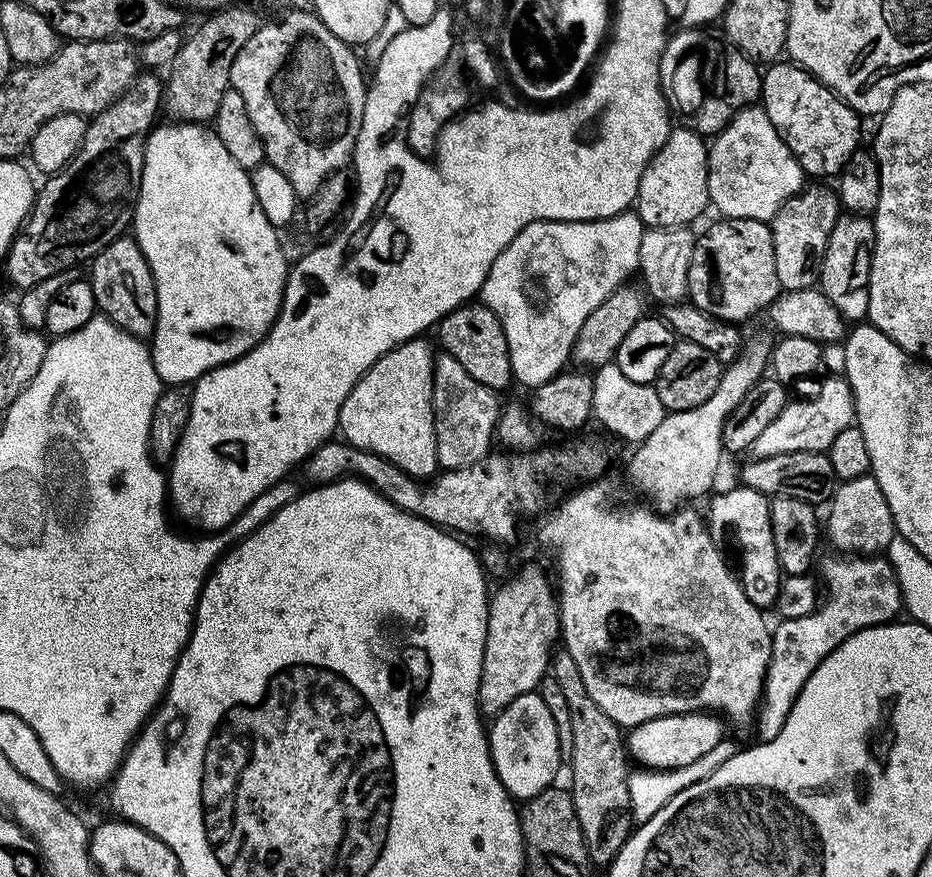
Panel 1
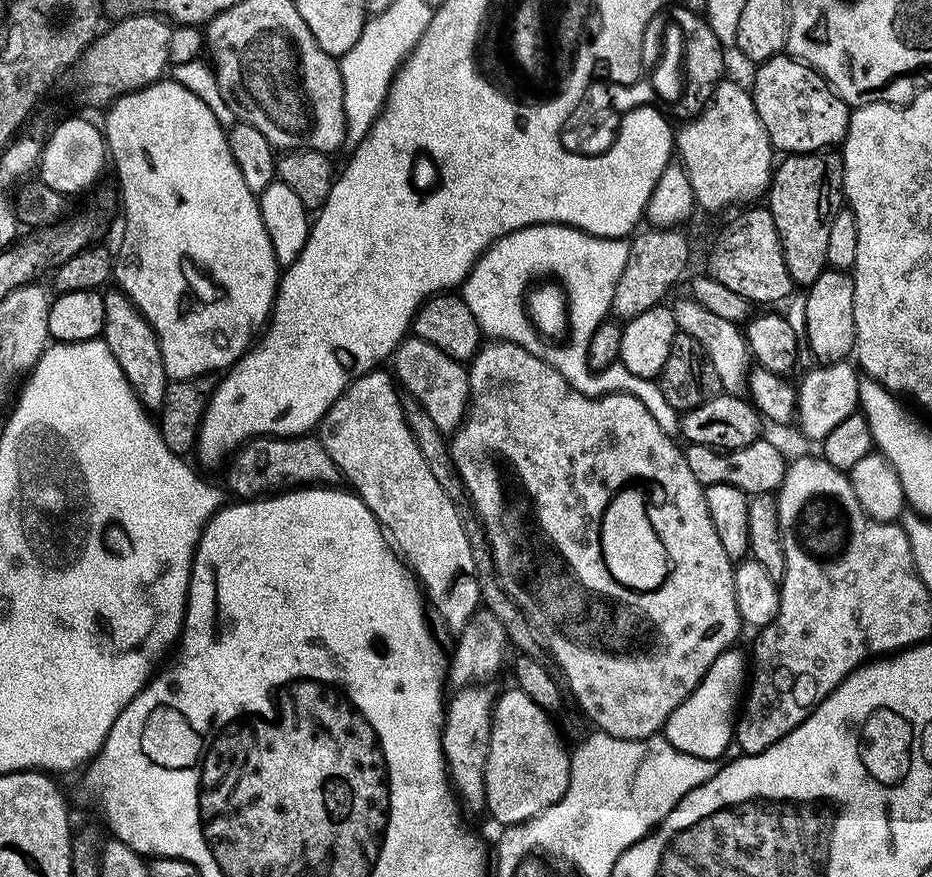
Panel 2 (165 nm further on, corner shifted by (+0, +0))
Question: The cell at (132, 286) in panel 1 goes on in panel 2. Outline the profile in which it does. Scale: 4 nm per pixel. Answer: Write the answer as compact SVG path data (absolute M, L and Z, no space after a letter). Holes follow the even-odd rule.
M111 290L103 295L106 306L106 318L103 319L101 337L108 352L113 354L117 367L130 384L133 395L142 408L150 412L158 412L165 398L165 390L170 383L162 360L161 348L157 342L156 332L148 324L148 320L133 306L128 296L119 290Z

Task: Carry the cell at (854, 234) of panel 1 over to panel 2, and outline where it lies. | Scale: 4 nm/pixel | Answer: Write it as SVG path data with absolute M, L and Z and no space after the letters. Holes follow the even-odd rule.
M825 270L806 288L806 348L817 365L842 364L853 355L856 346L854 330L854 282L844 270Z

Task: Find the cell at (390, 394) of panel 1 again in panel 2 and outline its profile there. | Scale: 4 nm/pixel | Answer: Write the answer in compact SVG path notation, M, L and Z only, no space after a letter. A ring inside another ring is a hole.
M373 370L354 380L320 421L318 435L322 446L326 446L326 454L334 458L334 466L338 466L343 479L352 483L349 484L351 491L371 510L400 553L400 559L411 568L431 611L433 608L437 618L452 634L456 634L482 604L474 544L468 541L468 532L460 521L457 501L449 496L438 478L430 474L430 466L426 466L426 458L422 458L422 450L418 450L418 442L414 434L410 434L410 426L404 417L401 389L397 381L385 372Z

